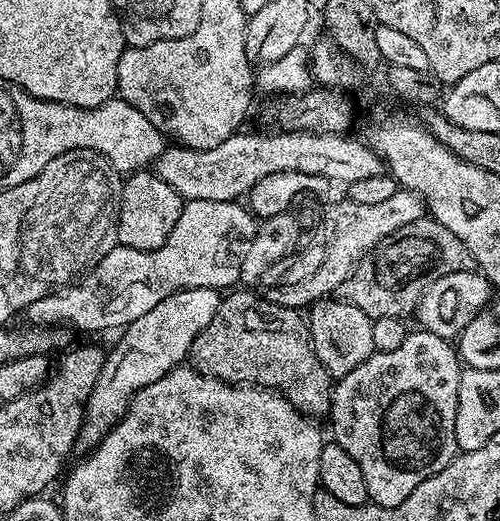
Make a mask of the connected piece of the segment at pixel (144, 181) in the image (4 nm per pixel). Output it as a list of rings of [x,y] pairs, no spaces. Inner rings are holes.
[[[138,171],[128,174],[121,187],[121,210],[117,212],[117,240],[120,244],[132,249],[158,249],[167,243],[167,235],[171,235],[175,223],[179,223],[183,198],[153,171]]]

